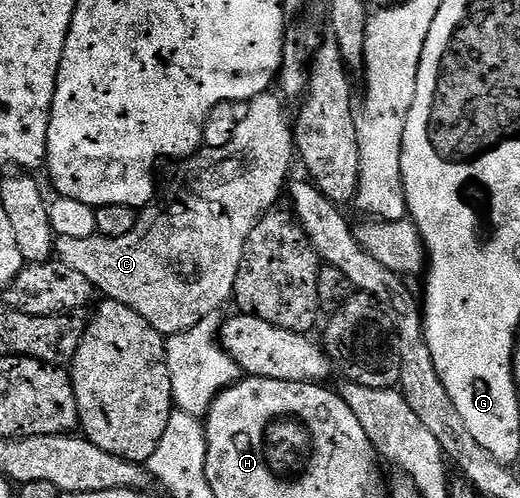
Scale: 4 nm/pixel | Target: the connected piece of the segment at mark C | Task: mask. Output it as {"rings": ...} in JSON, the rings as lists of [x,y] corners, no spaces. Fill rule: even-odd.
{"rings":[[[278,93],[257,95],[255,99],[249,100],[241,112],[236,125],[236,134],[232,137],[232,141],[228,141],[228,145],[224,145],[220,149],[206,147],[185,160],[179,166],[182,168],[179,169],[178,176],[175,177],[174,184],[170,187],[170,192],[163,199],[161,196],[157,201],[141,208],[136,221],[136,229],[132,229],[132,233],[127,233],[125,237],[116,237],[115,239],[109,239],[100,234],[92,237],[57,237],[54,244],[54,255],[57,262],[68,265],[68,269],[77,269],[83,277],[88,277],[88,281],[92,281],[94,290],[99,296],[120,301],[120,305],[128,305],[128,309],[140,313],[140,317],[144,317],[144,321],[148,321],[148,325],[152,325],[152,329],[156,329],[164,337],[179,335],[193,327],[201,328],[204,317],[218,315],[221,312],[221,307],[226,302],[229,304],[233,300],[236,273],[240,273],[240,261],[244,257],[244,245],[248,241],[254,226],[262,220],[263,215],[267,211],[275,210],[277,203],[274,202],[281,195],[283,198],[284,188],[291,178],[290,166],[296,163],[296,148],[294,145],[292,119],[291,116],[286,116],[285,106],[287,107],[287,104],[284,102],[281,94]]]}

